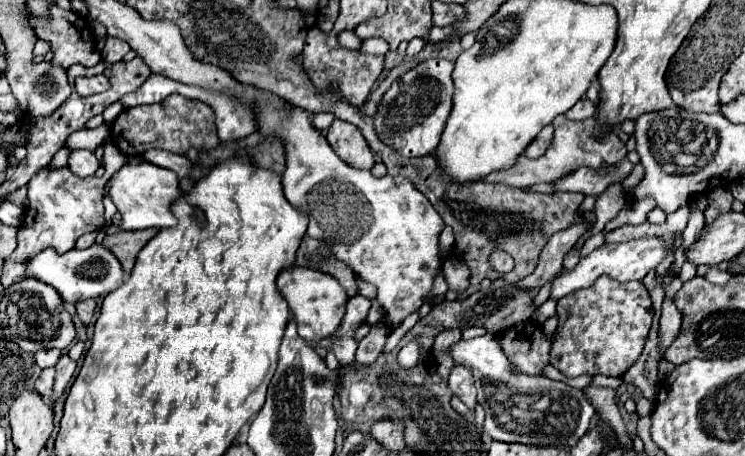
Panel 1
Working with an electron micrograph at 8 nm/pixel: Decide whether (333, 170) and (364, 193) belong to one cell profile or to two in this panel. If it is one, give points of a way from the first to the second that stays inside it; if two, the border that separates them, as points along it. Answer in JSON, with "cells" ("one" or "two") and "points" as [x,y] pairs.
{"cells":"one","points":[[365,186]]}

